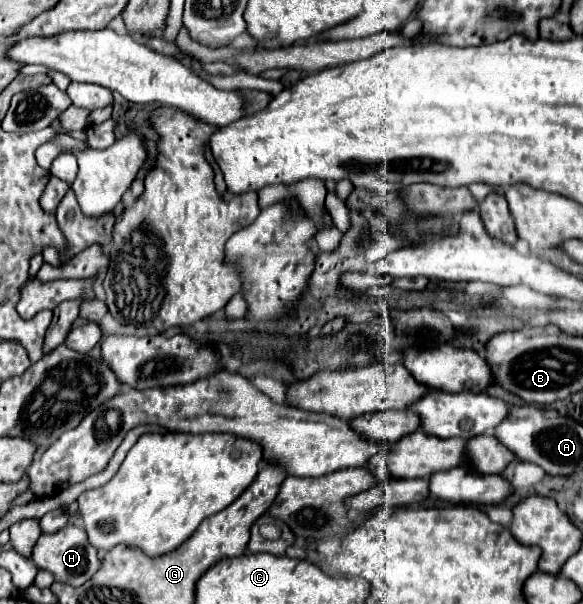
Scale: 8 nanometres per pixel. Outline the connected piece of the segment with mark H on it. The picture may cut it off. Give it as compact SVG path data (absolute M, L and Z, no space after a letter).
M67 524L65 528L61 528L61 532L55 532L53 536L41 536L33 550L31 560L37 564L37 568L51 572L57 582L65 582L75 588L83 586L101 566L97 550L89 544L85 530L77 528L73 524Z

